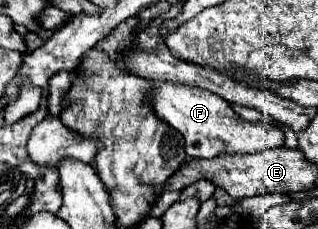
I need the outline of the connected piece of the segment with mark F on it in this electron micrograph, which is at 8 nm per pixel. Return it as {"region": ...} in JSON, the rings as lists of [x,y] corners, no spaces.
{"region":[[[157,83],[151,93],[151,105],[159,119],[175,127],[185,137],[187,157],[205,157],[213,159],[219,155],[245,155],[245,153],[261,153],[273,147],[285,147],[285,135],[279,127],[271,123],[249,123],[233,113],[231,105],[203,89],[191,89],[185,85],[173,83]]]}

